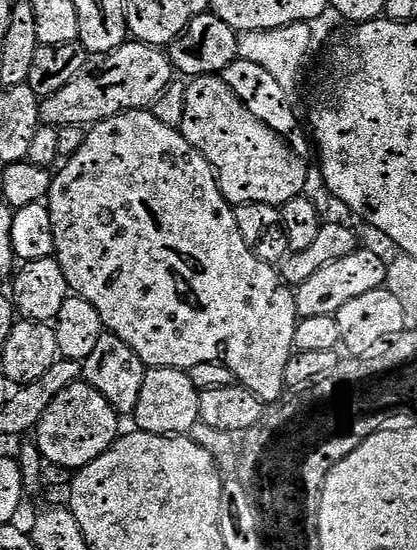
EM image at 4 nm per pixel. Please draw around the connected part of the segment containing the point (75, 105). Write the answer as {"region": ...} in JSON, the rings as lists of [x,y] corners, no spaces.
{"region":[[[127,40],[117,50],[109,54],[99,54],[88,59],[86,66],[66,84],[51,96],[44,98],[41,104],[41,120],[46,126],[58,128],[88,128],[94,122],[102,122],[116,114],[126,114],[129,110],[144,110],[152,107],[158,96],[175,81],[175,67],[169,61],[169,55],[164,49],[149,46],[145,42]]]}

